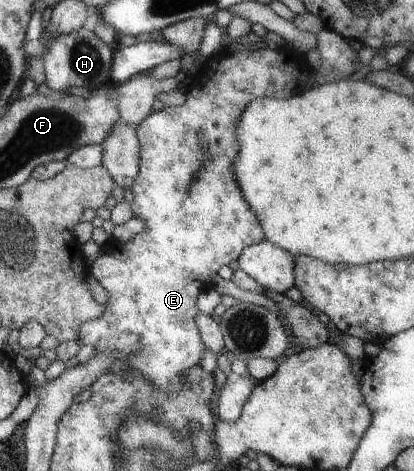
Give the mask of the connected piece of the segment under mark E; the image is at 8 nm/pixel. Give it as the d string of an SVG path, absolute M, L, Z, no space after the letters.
M322 27L315 34L316 36L316 52L318 52L318 58L320 58L320 64L318 68L312 68L307 64L307 60L304 55L299 55L293 48L278 48L275 50L270 49L268 46L260 48L240 48L236 50L234 54L227 55L221 53L210 57L205 60L202 68L198 73L197 86L192 85L188 93L185 94L185 99L180 106L165 106L159 111L151 111L146 118L143 118L137 125L133 126L135 129L135 135L139 146L139 165L138 174L130 186L132 192L132 202L129 203L132 210L132 214L136 218L140 218L146 228L138 234L130 237L126 242L120 242L117 240L111 240L99 248L99 255L89 266L92 276L99 282L100 286L106 290L106 302L102 304L102 314L98 318L92 320L86 320L80 324L78 329L78 339L82 342L82 345L94 346L96 353L100 352L114 352L116 358L112 362L112 366L108 368L109 372L136 372L140 374L144 380L148 380L152 386L160 388L166 394L174 394L174 392L180 392L182 390L182 384L184 384L184 376L186 376L186 368L190 366L197 366L204 354L205 346L202 344L202 340L198 336L196 325L194 324L194 318L196 313L199 312L196 309L196 296L200 292L208 287L210 276L217 274L220 266L228 264L233 260L237 260L240 256L240 252L257 242L262 242L265 239L263 230L260 223L256 218L254 212L250 210L250 206L246 204L240 188L238 188L238 182L236 182L236 176L232 172L232 164L238 156L238 142L234 138L234 124L236 120L240 118L242 110L246 108L246 105L252 100L257 98L271 98L271 99L283 99L292 96L294 93L300 92L302 89L321 85L322 83L329 83L330 81L339 81L340 79L351 78L349 74L354 72L354 63L358 61L354 52L351 49L349 41L343 36L340 36L334 30Z

